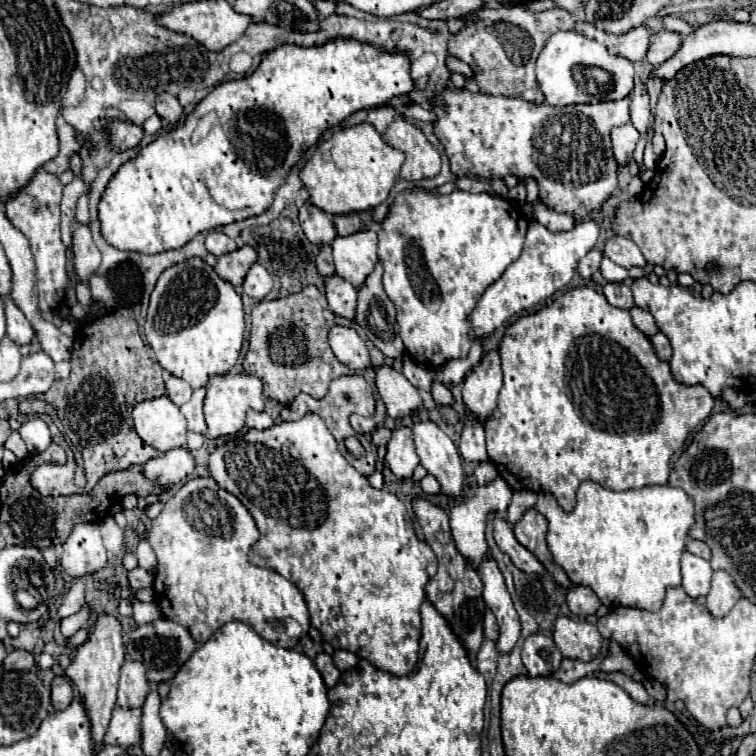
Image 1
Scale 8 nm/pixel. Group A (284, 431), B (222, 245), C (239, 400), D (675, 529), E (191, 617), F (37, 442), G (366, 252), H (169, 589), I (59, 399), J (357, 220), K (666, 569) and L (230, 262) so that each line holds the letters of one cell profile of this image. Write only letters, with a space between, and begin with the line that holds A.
A
B
C
D K
E H
F
G
I
J
L

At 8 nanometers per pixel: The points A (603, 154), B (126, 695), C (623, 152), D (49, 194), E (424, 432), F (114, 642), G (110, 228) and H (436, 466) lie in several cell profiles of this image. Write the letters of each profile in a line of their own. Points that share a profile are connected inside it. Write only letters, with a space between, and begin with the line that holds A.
A
B
C
D
E H
F
G

